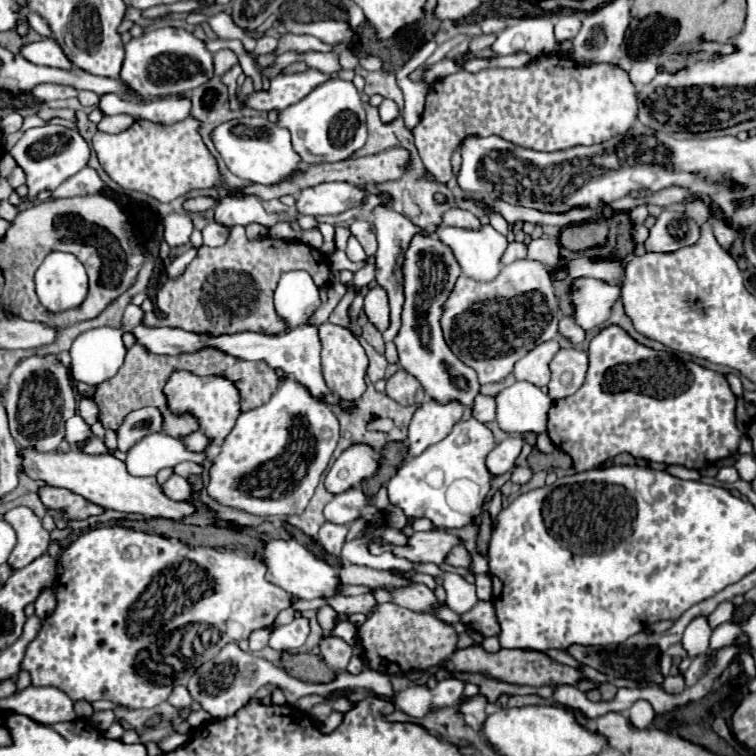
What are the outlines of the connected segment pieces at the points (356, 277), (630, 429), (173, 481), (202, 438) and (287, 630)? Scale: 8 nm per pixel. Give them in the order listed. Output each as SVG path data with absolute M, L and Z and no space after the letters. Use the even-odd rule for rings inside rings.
M365 264L361 270L357 270L355 274L353 274L353 280L347 284L349 288L353 288L357 294L369 284L369 282L373 282L373 264Z
M619 326L601 330L589 344L589 370L585 384L571 396L555 400L549 408L547 434L551 442L573 458L573 470L585 472L609 458L629 452L635 458L663 464L681 464L703 470L709 464L737 454L741 432L735 426L737 396L721 372L685 362L673 352L657 352L637 344Z
M173 474L165 484L163 484L163 492L173 498L173 500L191 500L193 496L193 488L187 482L187 478Z
M197 430L197 432L193 432L193 436L187 436L187 438L183 440L183 444L185 444L185 448L187 448L189 452L203 452L203 450L207 448L209 440L207 440L207 436L205 436L201 430Z
M299 616L287 626L279 626L273 630L269 646L283 652L283 650L297 650L301 644L305 644L309 636L309 620Z

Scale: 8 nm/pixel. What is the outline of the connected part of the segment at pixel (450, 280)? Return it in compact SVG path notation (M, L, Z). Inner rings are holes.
M417 232L403 254L401 270L405 302L401 312L401 328L393 340L399 352L401 368L413 374L425 388L427 396L439 404L461 400L465 406L471 406L473 398L479 394L477 374L451 352L441 330L441 316L445 310L443 304L449 300L455 282L461 276L461 266L453 256L453 250L437 236Z

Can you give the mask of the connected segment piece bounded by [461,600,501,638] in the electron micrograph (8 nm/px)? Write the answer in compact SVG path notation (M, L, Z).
M477 602L469 612L465 612L461 616L461 622L473 624L485 638L487 636L495 636L499 634L499 624L497 624L497 616L495 616L495 608L493 602Z

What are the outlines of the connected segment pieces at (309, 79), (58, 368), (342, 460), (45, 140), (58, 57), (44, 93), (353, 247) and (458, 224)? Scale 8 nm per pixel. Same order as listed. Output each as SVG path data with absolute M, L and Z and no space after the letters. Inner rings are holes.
M305 70L299 74L279 74L271 78L269 92L253 92L247 98L247 108L255 110L283 110L289 104L305 98L317 84L325 82L329 76L319 70Z
M31 356L23 360L7 382L7 392L3 396L3 404L9 416L9 430L15 442L23 448L31 448L37 452L51 452L65 440L65 422L75 414L75 396L73 388L67 380L65 366L57 360L57 364L49 364L49 360L57 360L55 356Z
M353 444L333 462L325 476L325 488L331 494L341 494L351 488L361 488L361 482L375 476L381 456L369 444Z
M47 124L47 126L31 128L31 130L23 132L21 140L9 150L9 154L25 170L29 198L35 198L41 190L55 190L69 176L73 176L83 166L87 166L91 150L89 150L89 144L85 142L85 138L77 130Z
M45 38L39 42L29 42L21 46L21 56L27 58L33 64L39 66L53 66L53 68L73 68L69 64L67 56L57 48L57 42L53 38Z
M39 84L31 90L31 94L39 102L51 102L59 98L73 98L77 96L77 90L73 86L61 86L61 84Z
M349 236L349 244L347 244L347 256L351 262L365 262L367 260L367 254L363 250L363 246L359 244L359 240L355 236Z
M451 208L443 216L443 226L455 226L455 228L467 228L467 230L479 230L481 222L475 214L459 208Z

